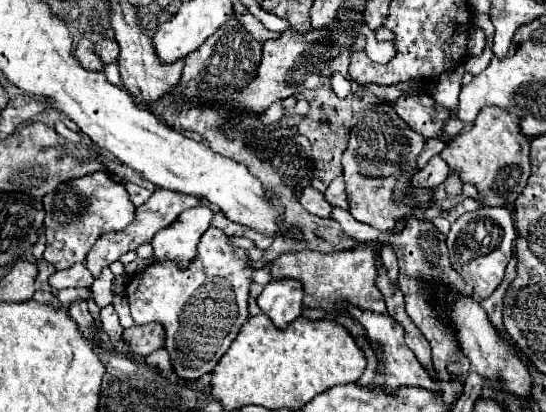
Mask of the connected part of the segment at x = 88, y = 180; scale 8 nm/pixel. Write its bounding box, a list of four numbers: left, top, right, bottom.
[43,172,135,270]

